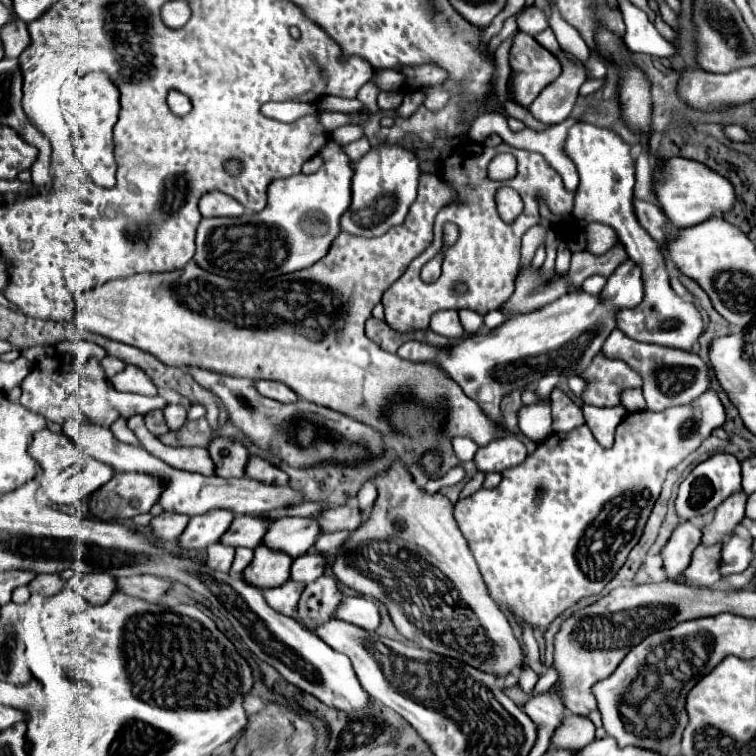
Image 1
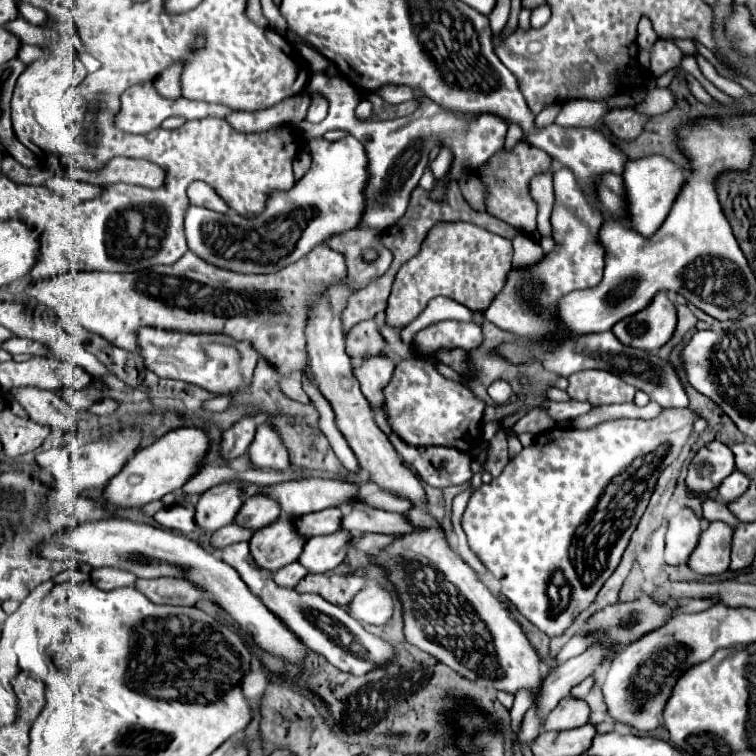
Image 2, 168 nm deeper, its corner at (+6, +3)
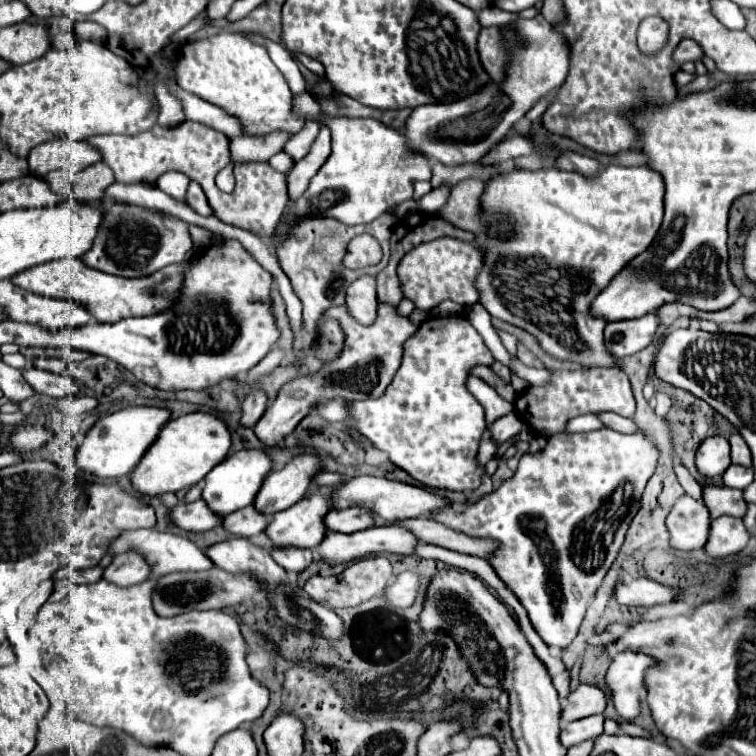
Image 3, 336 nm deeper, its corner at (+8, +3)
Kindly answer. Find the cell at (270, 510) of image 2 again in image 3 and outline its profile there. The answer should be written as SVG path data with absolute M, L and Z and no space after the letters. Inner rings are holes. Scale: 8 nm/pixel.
M303 454L293 458L283 470L271 472L255 496L255 510L261 510L261 514L271 516L293 506L305 496L311 478L319 472L319 468L321 464L317 456Z

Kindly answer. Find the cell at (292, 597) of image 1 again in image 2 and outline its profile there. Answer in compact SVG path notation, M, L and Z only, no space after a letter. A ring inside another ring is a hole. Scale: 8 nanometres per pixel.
M291 562L289 566L279 568L279 570L273 574L273 578L275 578L275 582L279 582L281 586L291 586L291 588L295 588L295 584L297 584L303 576L307 576L307 574L309 574L309 570L307 570L303 564Z

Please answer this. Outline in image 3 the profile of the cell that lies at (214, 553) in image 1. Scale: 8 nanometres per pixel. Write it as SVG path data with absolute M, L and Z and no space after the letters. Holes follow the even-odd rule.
M247 506L243 510L237 510L229 516L223 518L223 528L225 532L241 538L253 538L255 534L261 534L267 526L269 518L259 514L253 506Z

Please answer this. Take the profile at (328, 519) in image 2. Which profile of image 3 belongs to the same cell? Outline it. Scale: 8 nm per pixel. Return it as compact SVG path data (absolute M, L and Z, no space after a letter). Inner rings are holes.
M363 508L331 510L329 514L325 514L325 526L331 532L351 534L351 532L375 526L375 514L369 510L363 510Z

